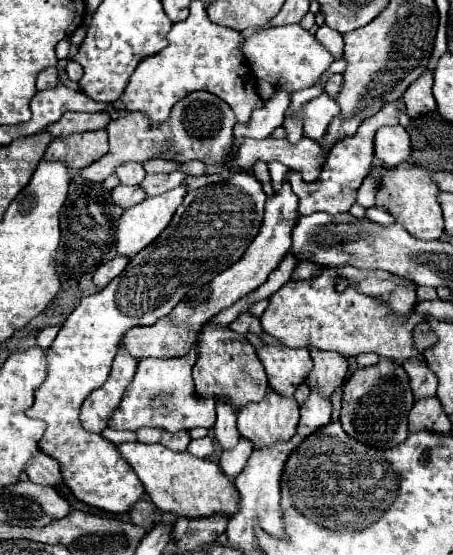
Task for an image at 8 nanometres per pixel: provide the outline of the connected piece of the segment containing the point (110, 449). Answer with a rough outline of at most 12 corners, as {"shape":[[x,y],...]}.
{"shape":[[246,171],[188,191],[164,233],[84,297],[48,349],[28,417],[76,499],[144,495],[80,425],[126,329],[156,323],[260,229]]}

